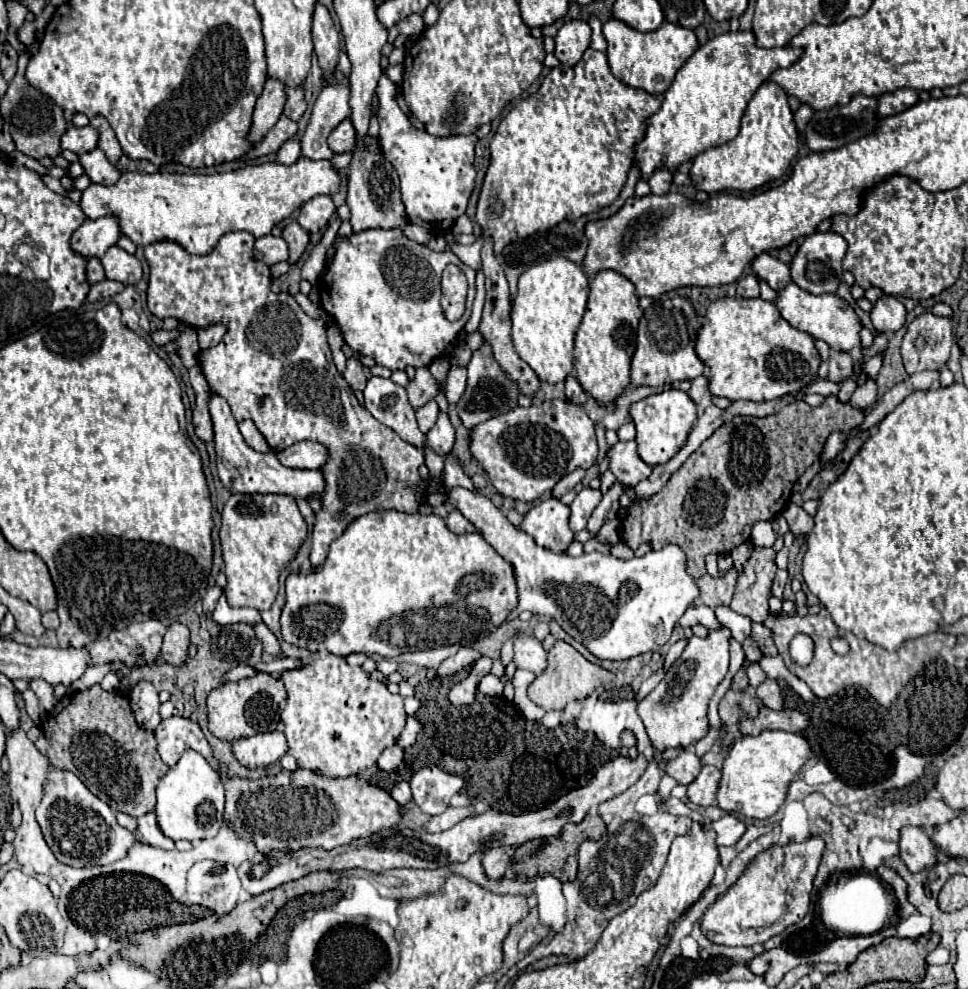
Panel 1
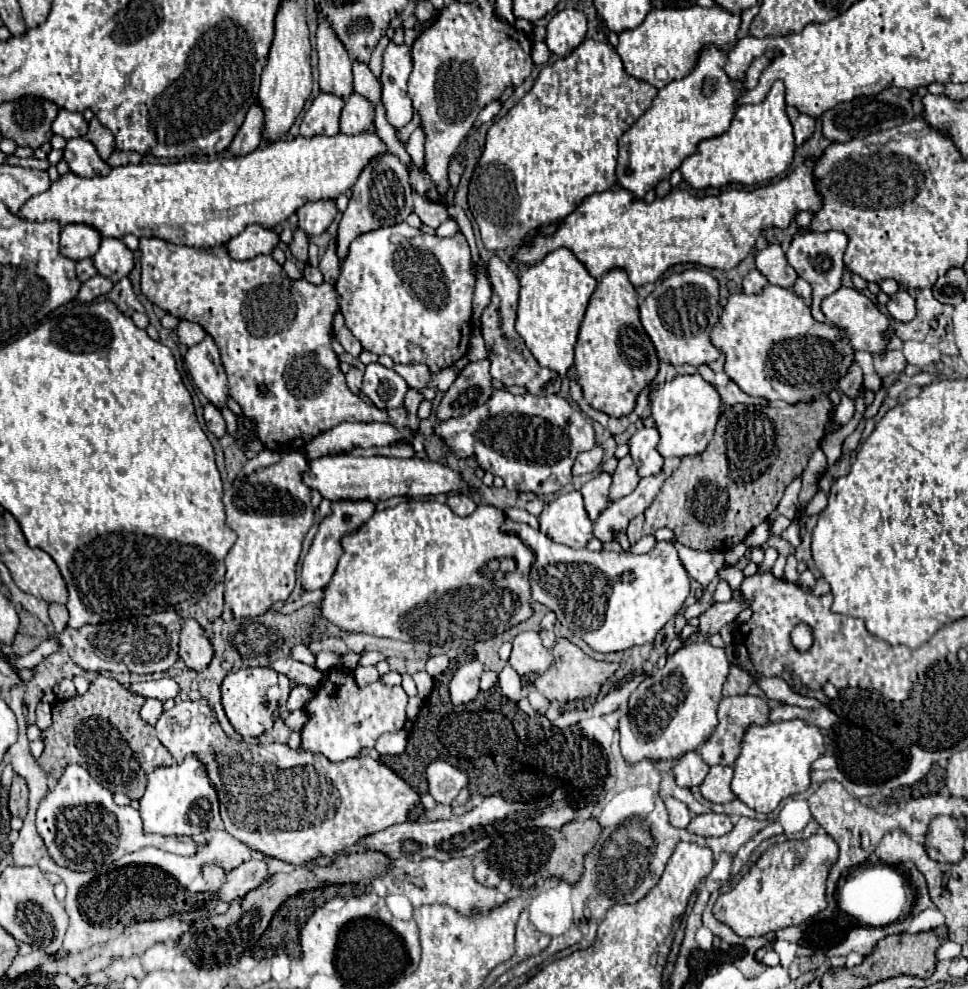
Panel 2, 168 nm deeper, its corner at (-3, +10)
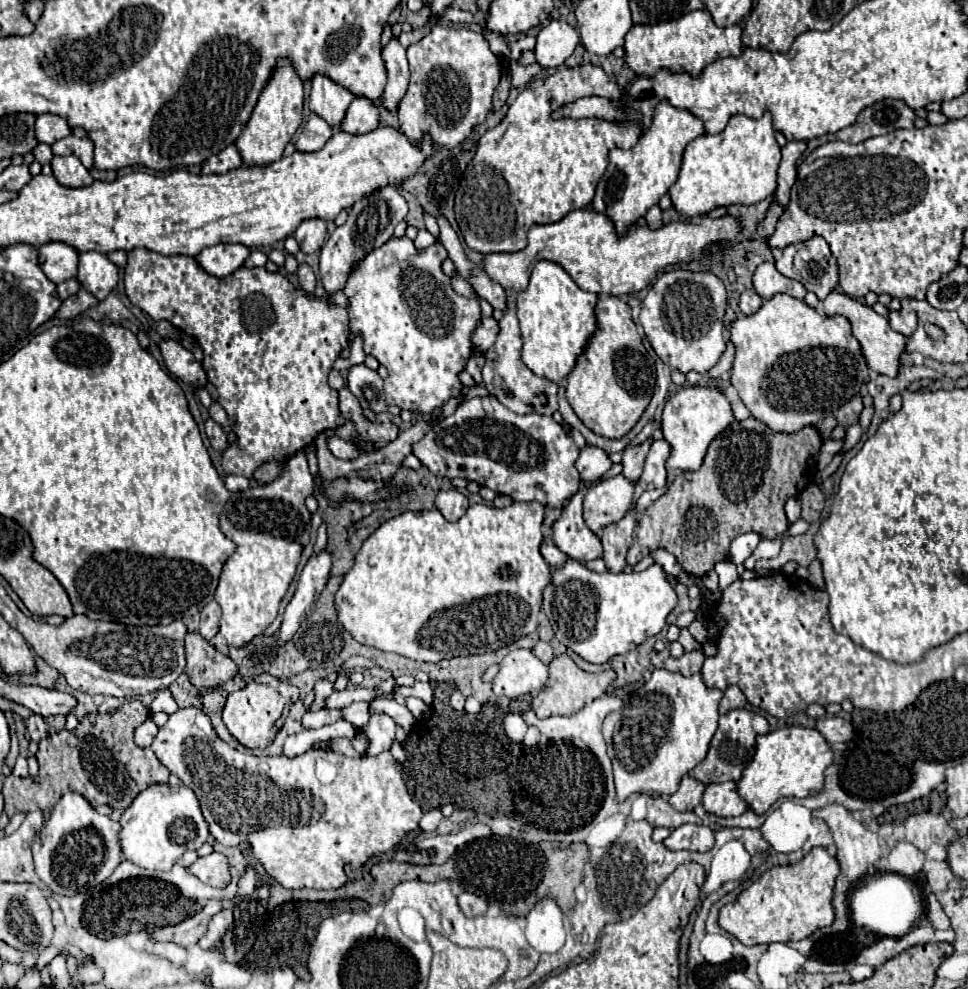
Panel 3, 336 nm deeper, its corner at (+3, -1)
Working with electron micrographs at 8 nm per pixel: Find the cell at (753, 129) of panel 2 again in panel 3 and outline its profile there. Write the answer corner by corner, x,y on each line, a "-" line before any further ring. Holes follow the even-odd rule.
770,111
764,113
760,119
750,119
746,115
734,115
728,123
728,127
722,133
716,135
700,135
694,141
688,143
684,149
682,169
678,175
678,181
670,187
672,205
678,213
686,217
698,217
706,215
714,207
726,207
726,205
752,205
776,191
776,179
778,179
778,165
780,165
780,145
774,137
772,127
772,115

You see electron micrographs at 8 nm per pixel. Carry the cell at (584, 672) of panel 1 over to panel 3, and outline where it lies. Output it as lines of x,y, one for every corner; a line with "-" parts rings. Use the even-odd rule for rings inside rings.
566,653
558,655
550,663
550,679
540,689
540,693
532,699
532,709
538,717
550,717
550,715
574,715
578,713
584,705
592,703
594,699
602,697
608,689
608,685
616,679
616,673
612,669
604,673
586,673
582,671

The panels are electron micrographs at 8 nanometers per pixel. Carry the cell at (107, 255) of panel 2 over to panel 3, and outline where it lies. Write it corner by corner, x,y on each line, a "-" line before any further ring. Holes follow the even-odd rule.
88,251
80,253
76,277
86,291
90,291
102,301
118,283
118,267
104,253

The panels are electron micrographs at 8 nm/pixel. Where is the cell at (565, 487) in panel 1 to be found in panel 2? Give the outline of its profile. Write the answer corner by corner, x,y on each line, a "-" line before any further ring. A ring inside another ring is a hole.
596,444
592,450
588,452
582,452
578,454
576,462
574,462
574,468
572,468
572,474
574,476
580,476
580,474
588,474
588,472
594,472
600,462
602,462
602,456
604,456
604,450
600,444

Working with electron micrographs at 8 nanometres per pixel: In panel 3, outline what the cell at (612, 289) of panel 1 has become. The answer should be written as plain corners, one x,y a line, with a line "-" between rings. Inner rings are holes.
614,295
600,297
596,303
596,331
568,375
566,399
574,413
588,429
602,437
624,437
648,407
654,385
654,363
648,363
648,353
632,321
630,305

